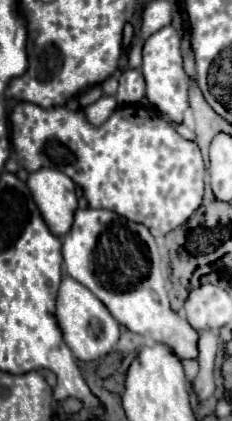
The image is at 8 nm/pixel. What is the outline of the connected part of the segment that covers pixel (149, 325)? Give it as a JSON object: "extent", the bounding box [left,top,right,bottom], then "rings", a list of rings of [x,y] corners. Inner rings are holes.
{"extent":[62,208,200,360],"rings":[[[94,208],[78,210],[72,230],[62,238],[62,258],[66,264],[66,274],[78,280],[80,284],[84,284],[108,308],[108,312],[130,332],[140,334],[140,336],[150,334],[158,342],[170,346],[174,354],[182,360],[198,358],[200,332],[196,332],[182,316],[178,316],[170,308],[168,292],[166,292],[166,278],[164,278],[164,268],[162,268],[162,254],[156,246],[154,236],[150,234],[146,226],[130,224],[130,220],[110,210],[94,210]]]}

